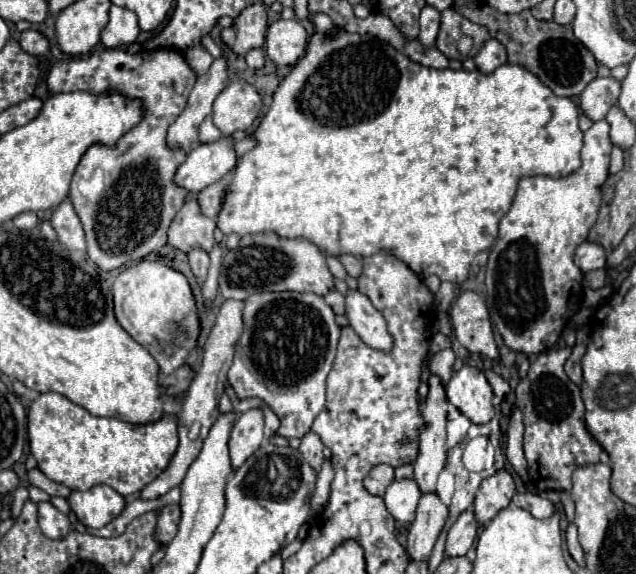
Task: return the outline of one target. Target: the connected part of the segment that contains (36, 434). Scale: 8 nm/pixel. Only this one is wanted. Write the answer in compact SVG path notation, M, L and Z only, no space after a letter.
M57 392L41 394L31 404L27 418L29 418L27 422L29 452L37 460L37 468L47 478L53 478L53 482L61 482L71 490L89 490L97 484L107 484L123 496L141 492L145 484L153 482L167 468L179 442L177 422L173 418L163 416L159 422L151 422L151 424L129 424L117 418L97 418Z

